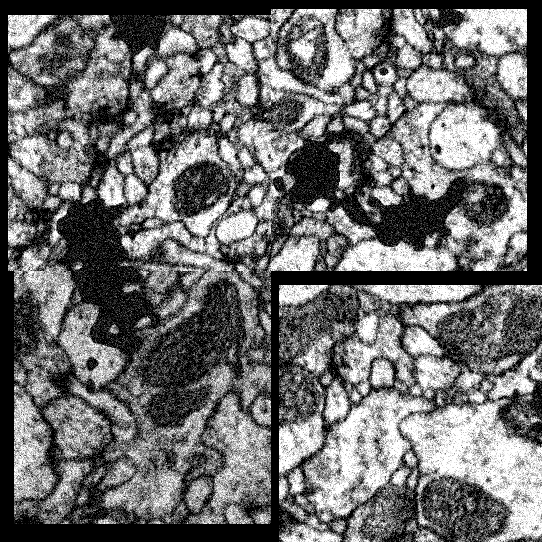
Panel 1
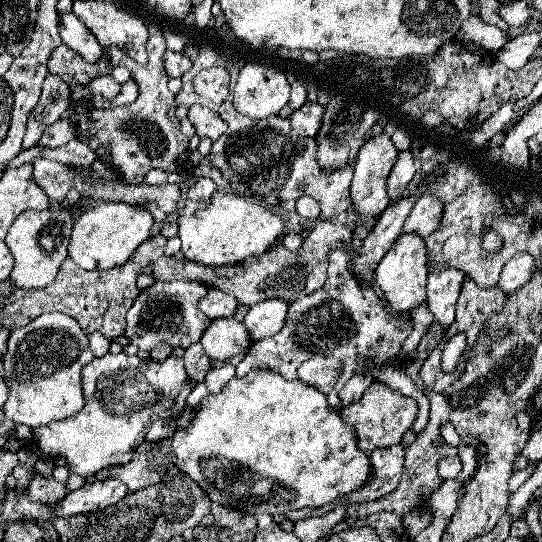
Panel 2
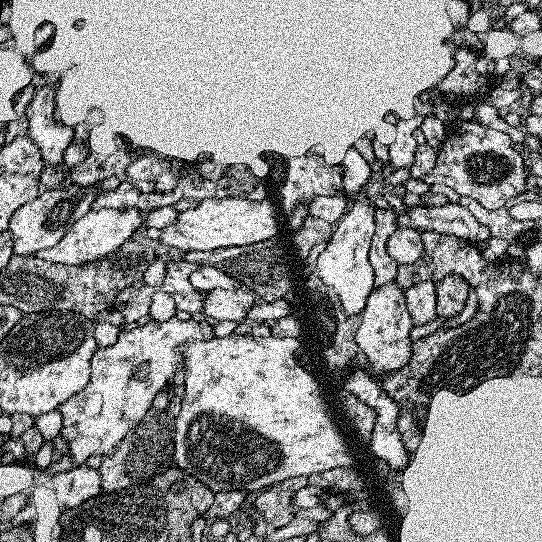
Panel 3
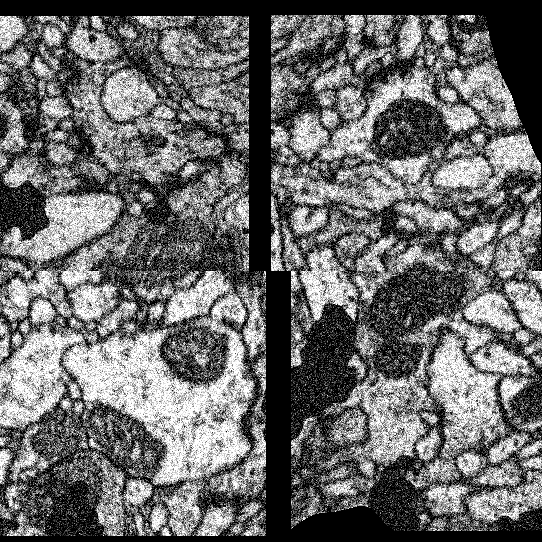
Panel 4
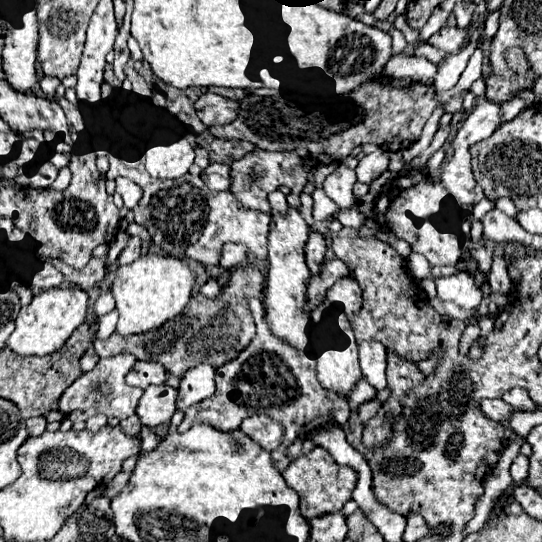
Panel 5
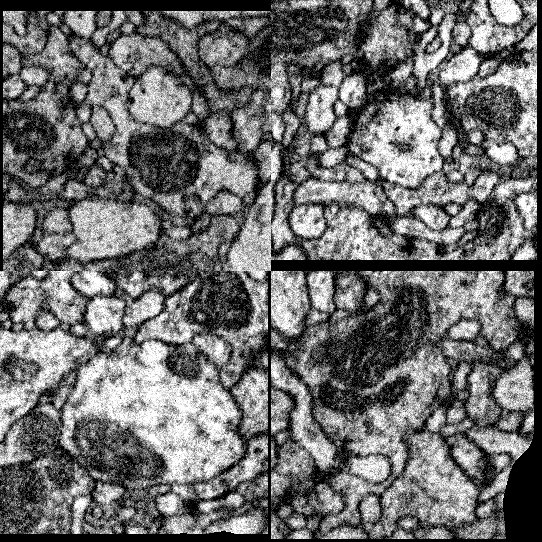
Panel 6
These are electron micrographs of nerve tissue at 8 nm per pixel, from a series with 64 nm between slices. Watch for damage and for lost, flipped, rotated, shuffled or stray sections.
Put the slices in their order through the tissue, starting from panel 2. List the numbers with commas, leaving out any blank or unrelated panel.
2, 5, 6, 3, 1, 4

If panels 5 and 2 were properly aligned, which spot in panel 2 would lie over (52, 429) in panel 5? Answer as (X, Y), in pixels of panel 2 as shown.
(115, 353)

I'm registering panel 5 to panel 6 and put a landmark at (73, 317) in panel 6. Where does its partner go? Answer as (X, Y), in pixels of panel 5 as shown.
(121, 410)

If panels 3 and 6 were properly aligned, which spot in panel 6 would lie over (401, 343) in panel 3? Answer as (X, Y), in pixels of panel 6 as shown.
(301, 325)

